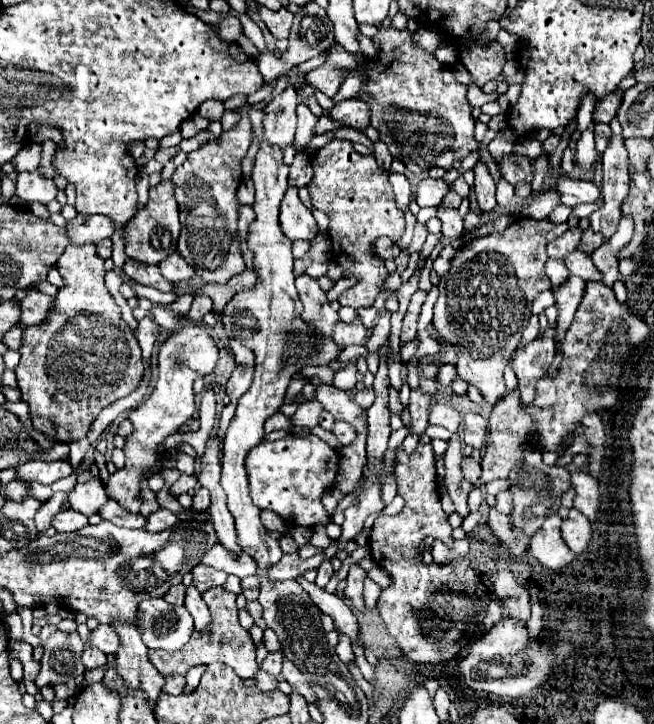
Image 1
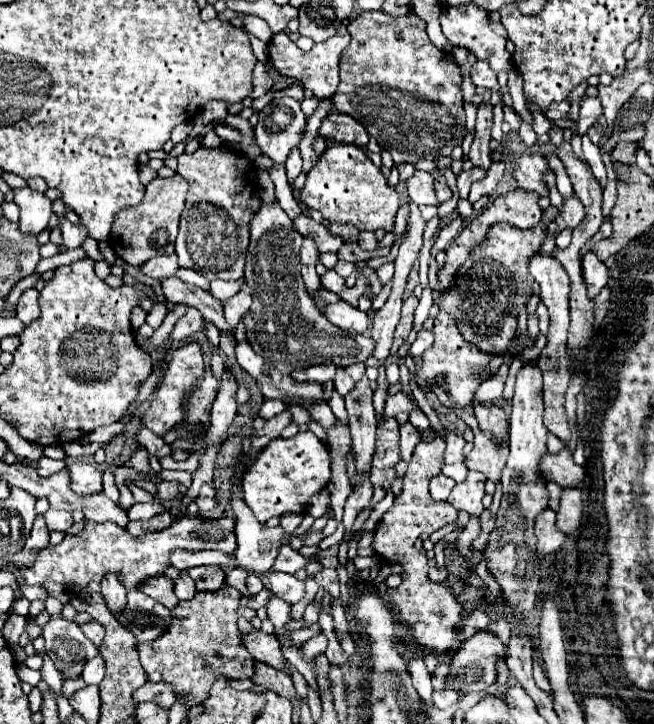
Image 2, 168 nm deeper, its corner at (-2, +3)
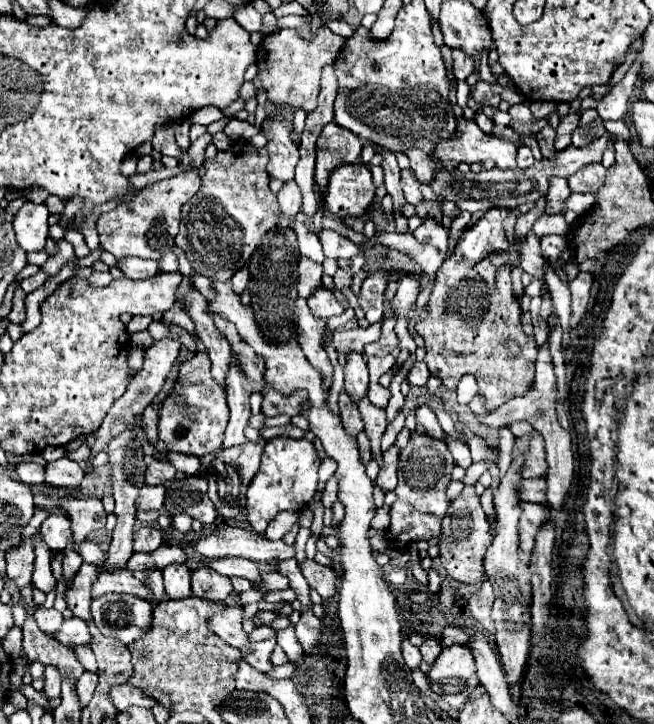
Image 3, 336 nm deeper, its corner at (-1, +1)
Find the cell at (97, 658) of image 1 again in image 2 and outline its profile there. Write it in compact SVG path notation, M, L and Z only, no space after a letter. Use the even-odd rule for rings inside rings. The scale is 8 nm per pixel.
M97 654L95 658L91 658L91 660L85 664L81 678L85 680L85 684L99 684L99 682L103 680L103 676L105 676L103 656L99 656L99 654Z

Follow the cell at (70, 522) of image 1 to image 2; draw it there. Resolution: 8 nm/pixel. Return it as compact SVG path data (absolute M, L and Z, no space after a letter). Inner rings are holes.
M53 508L45 512L45 520L47 520L47 528L49 530L59 530L59 532L67 532L75 524L71 512L53 510Z

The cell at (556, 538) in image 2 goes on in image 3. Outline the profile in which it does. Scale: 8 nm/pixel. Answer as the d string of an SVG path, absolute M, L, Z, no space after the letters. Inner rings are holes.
M522 502L522 516L518 522L518 536L520 536L520 558L524 562L530 560L532 554L532 546L534 546L534 536L538 532L538 528L546 522L546 518L550 516L550 510L546 510L546 506L540 504L532 504L532 502Z

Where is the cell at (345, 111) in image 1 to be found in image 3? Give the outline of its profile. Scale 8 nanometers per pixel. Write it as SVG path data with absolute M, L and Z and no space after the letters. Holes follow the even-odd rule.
M330 122L320 138L318 138L318 156L316 156L316 174L314 182L320 194L326 194L326 182L330 178L330 170L358 162L362 150L360 138L354 138L350 130L342 130L342 126Z

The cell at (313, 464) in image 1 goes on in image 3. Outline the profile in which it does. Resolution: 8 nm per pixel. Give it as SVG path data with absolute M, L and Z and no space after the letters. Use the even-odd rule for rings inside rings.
M272 438L266 442L266 450L262 452L262 464L252 484L248 486L248 504L246 514L248 522L258 534L264 534L268 522L284 510L300 512L314 496L318 488L318 468L320 456L312 442L308 440L292 440L292 438Z

